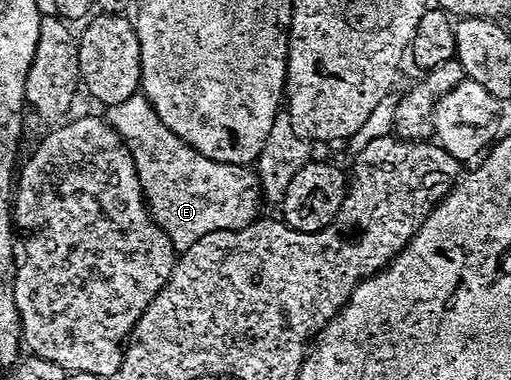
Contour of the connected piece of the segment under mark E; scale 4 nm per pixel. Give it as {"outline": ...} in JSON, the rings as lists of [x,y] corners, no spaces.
{"outline":[[[143,92],[111,106],[106,120],[130,151],[148,214],[162,231],[166,231],[170,243],[178,251],[189,249],[210,231],[241,229],[257,220],[262,190],[255,172],[247,166],[218,163],[194,151],[194,147],[178,139],[178,135],[158,119]]]}

